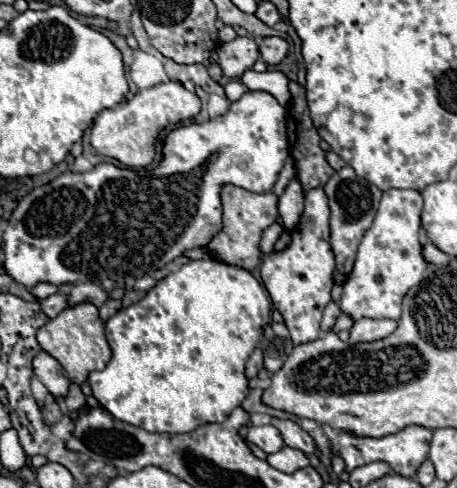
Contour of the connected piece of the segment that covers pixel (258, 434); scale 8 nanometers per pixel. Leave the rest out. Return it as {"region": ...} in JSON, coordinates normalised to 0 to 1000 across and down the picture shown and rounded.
{"region":[[[575,871],[575,875],[545,875],[536,900],[554,912],[562,912],[567,920],[575,920],[580,928],[606,928],[624,908],[619,895],[611,887],[611,879],[602,879],[597,871]]]}

